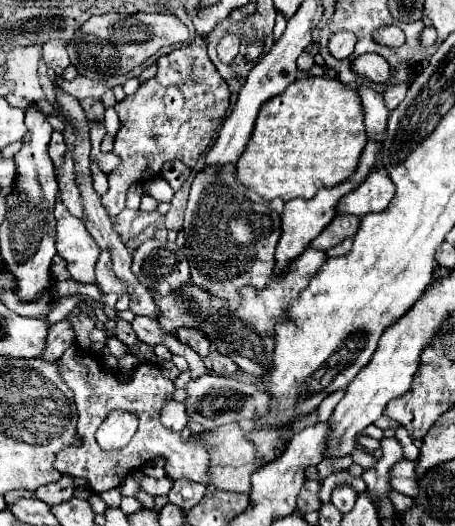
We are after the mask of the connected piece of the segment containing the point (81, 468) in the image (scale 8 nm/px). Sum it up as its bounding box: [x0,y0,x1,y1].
[54,343,208,493]

